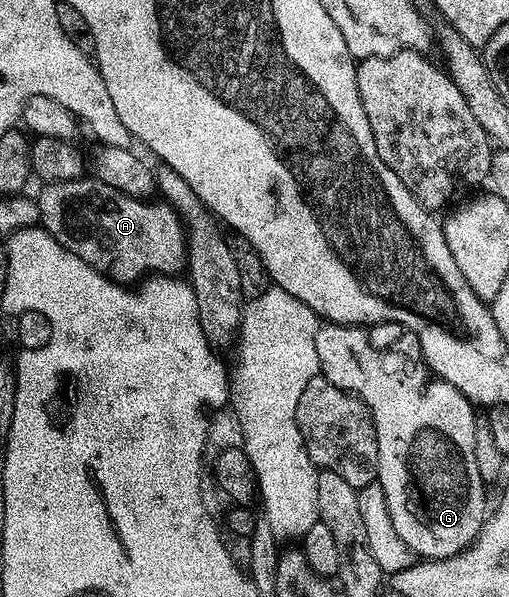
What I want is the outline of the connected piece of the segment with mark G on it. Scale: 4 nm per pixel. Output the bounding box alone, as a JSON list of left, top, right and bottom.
[316,321,488,560]

